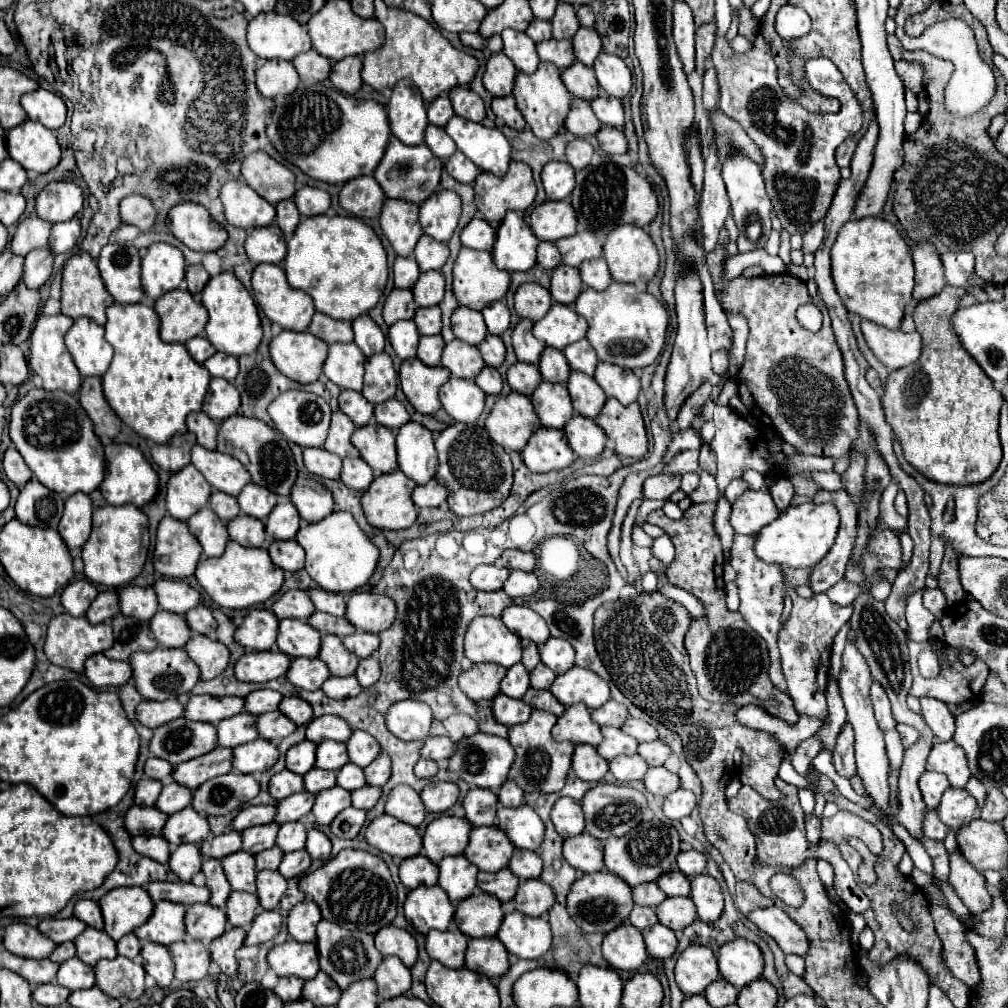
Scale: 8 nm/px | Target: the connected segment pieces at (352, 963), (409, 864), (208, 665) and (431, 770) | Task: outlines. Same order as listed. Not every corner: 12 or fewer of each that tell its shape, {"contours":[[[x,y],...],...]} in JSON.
{"contours":[[[317,924],[319,968],[341,990],[383,956],[367,932]],[[423,854],[405,858],[399,878],[405,888],[437,884],[437,866]],[[191,636],[185,652],[201,680],[213,680],[229,664],[227,646]],[[419,760],[415,774],[419,778],[433,778],[439,770],[433,760]]]}

